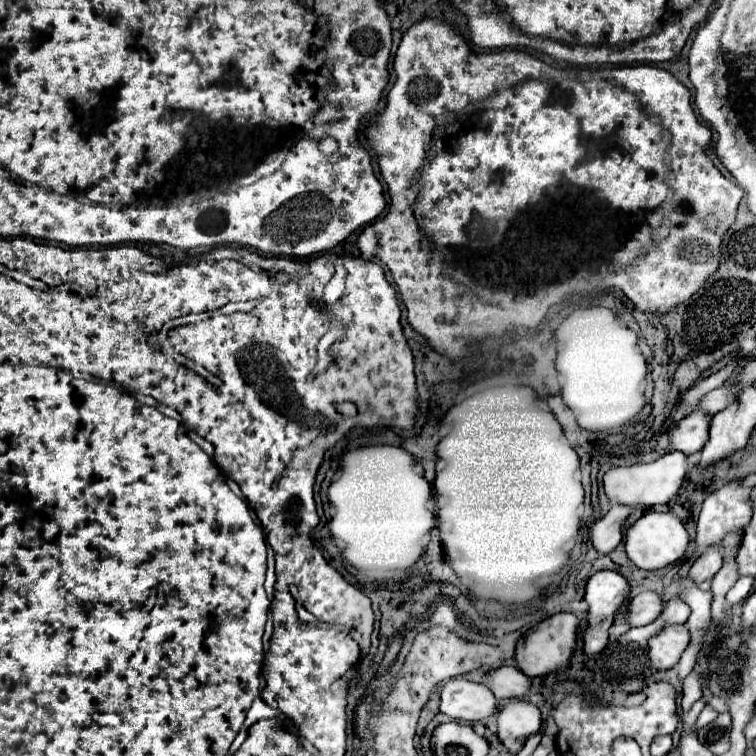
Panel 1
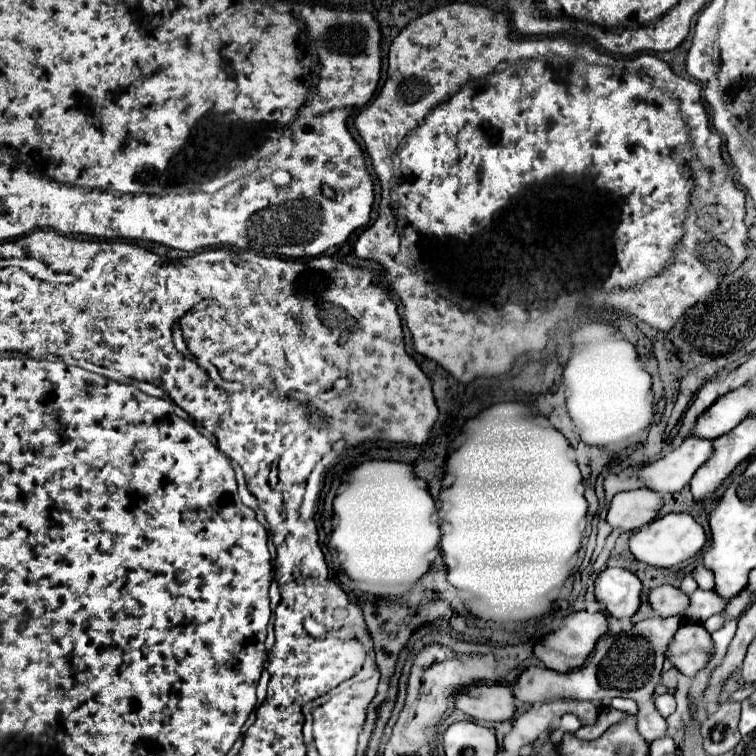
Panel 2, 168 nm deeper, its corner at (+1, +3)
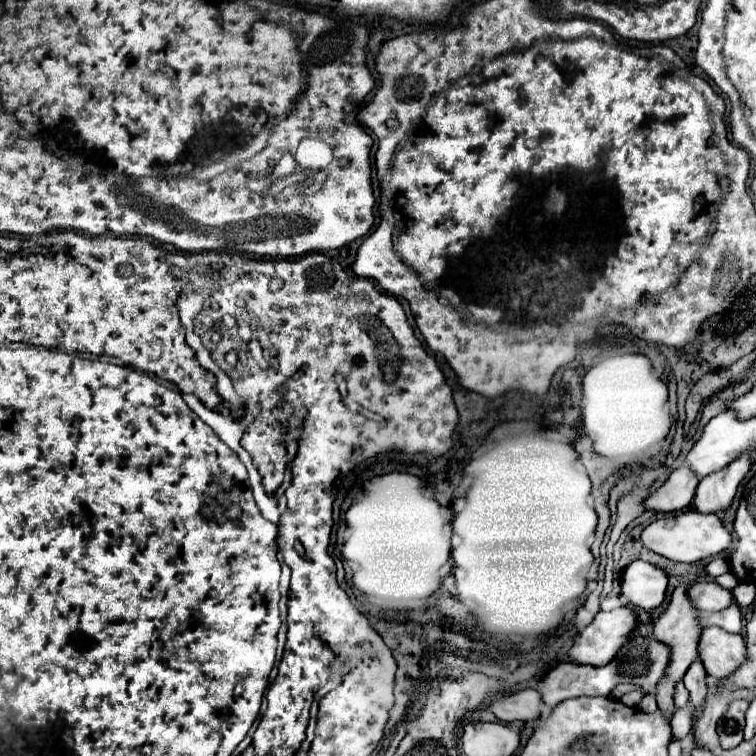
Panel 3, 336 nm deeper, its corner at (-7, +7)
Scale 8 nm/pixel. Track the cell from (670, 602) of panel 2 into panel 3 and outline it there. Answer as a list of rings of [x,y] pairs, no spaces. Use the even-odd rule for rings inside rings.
[[[695,582],[689,590],[689,596],[697,610],[707,610],[707,612],[725,610],[735,602],[733,592],[721,588],[717,582]]]

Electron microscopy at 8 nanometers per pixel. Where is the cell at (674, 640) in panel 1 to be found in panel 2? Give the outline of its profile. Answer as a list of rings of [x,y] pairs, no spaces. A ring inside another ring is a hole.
[[[681,624],[667,648],[667,660],[685,676],[701,670],[711,654],[713,642],[701,624]]]

